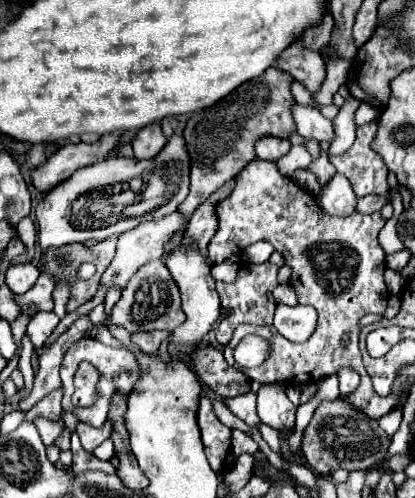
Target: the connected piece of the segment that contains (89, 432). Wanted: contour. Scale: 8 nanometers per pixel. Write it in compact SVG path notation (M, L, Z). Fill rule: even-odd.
M79 422L75 432L79 434L83 448L87 452L93 452L101 442L105 442L111 436L111 422L105 422L101 428L91 428L91 426L85 426L83 422Z

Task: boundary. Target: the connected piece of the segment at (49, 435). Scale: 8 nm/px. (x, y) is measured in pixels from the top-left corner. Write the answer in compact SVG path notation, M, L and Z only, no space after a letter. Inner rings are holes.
M62 413L61 418L55 422L37 417L34 419L34 425L36 426L45 446L53 445L59 434L62 432Z

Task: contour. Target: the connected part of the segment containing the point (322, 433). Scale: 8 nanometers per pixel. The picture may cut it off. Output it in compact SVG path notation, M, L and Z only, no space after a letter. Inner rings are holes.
M335 398L335 400L323 400L319 408L313 412L313 418L303 432L301 450L305 454L309 468L317 474L327 476L335 468L345 468L349 472L367 470L371 464L383 460L383 456L389 450L389 444L391 440L379 428L377 420L363 416L363 412L351 408L347 400Z

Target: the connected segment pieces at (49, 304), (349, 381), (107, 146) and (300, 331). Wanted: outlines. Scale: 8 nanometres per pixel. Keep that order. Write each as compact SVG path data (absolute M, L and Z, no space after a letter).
M43 272L39 280L33 284L33 288L25 292L25 296L13 296L19 306L19 312L29 318L33 318L37 312L51 312L53 310L53 298L51 298L53 288L55 288L53 276Z
M341 368L337 376L339 376L339 386L341 386L341 396L355 392L355 388L359 386L359 374L351 368Z
M107 134L101 136L95 144L61 144L45 164L37 166L31 172L31 184L39 194L47 194L49 188L55 188L63 180L67 180L75 170L95 164L97 160L103 160L115 146L119 144L119 134Z
M277 306L275 310L275 328L281 336L291 342L305 342L317 324L317 312L313 306Z

